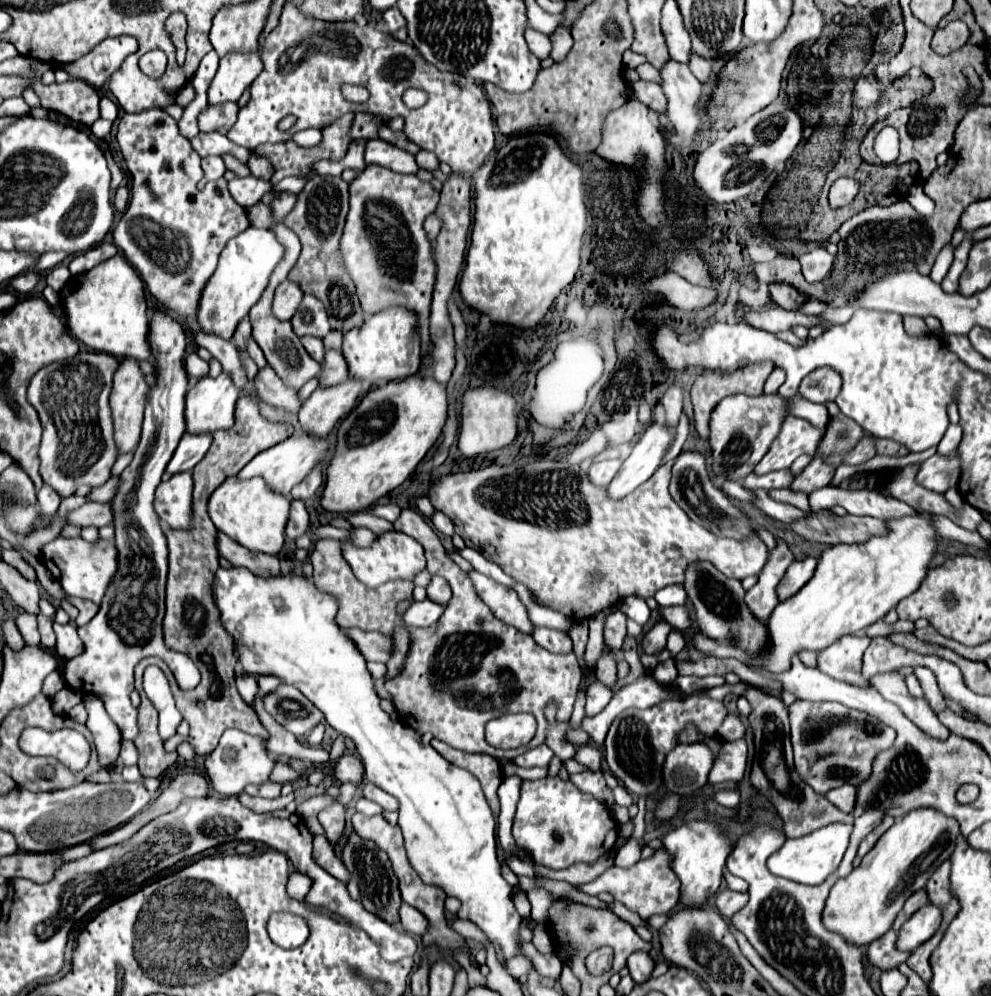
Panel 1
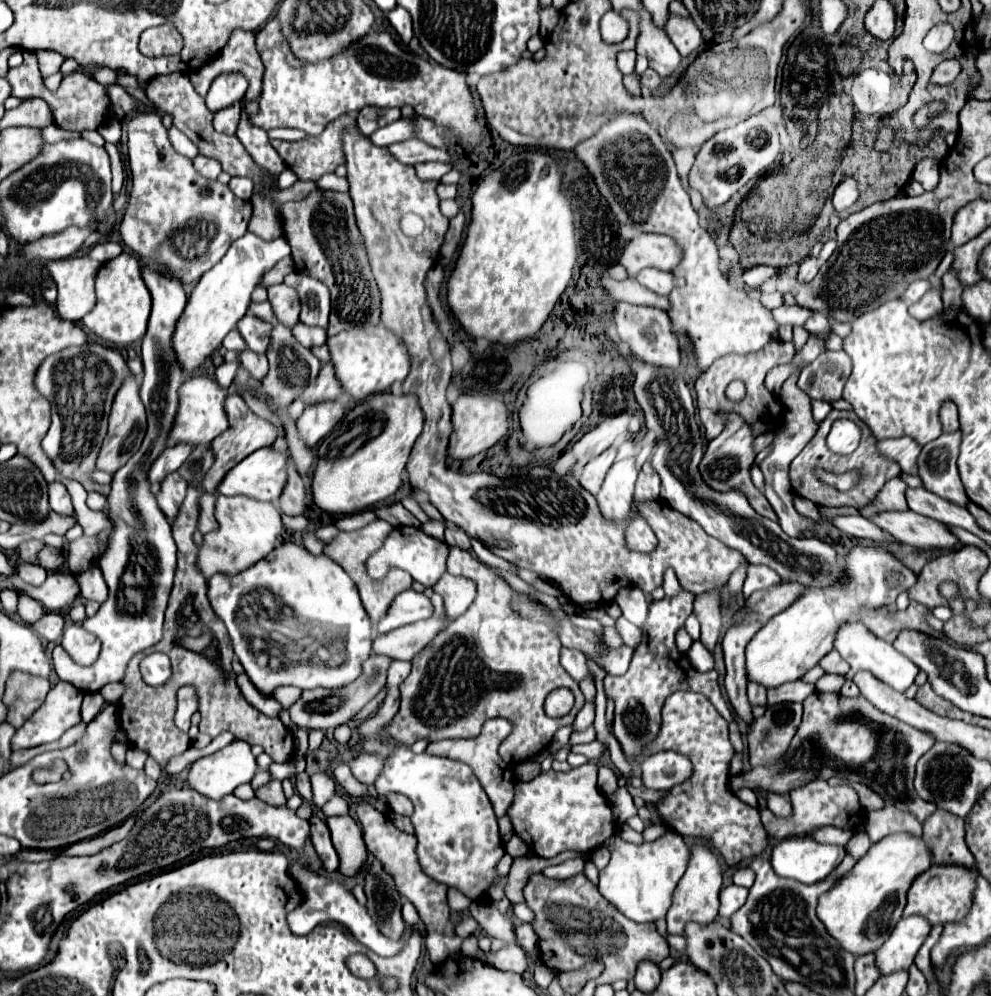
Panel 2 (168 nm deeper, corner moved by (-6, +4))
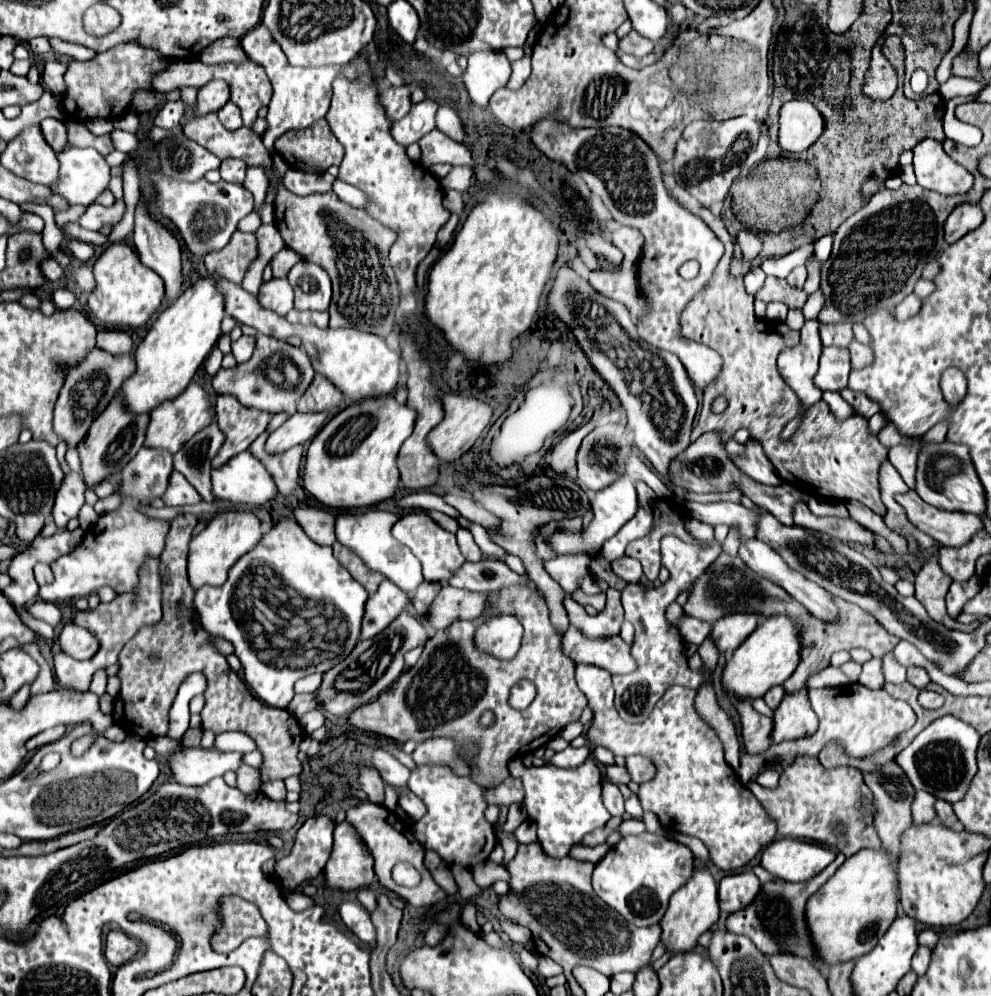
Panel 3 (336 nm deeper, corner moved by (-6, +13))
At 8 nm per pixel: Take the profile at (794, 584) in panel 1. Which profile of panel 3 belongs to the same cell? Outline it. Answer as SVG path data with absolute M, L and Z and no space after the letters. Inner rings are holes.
M745 613L727 615L727 617L719 619L717 623L713 623L711 639L717 645L719 653L733 651L741 645L743 639L749 637L749 633L755 631L757 623L759 623L757 615L745 615Z

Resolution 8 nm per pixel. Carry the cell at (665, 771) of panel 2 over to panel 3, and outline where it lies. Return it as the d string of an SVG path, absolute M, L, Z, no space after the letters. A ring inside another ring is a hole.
M641 755L627 757L627 765L625 767L627 767L629 775L631 775L631 781L635 781L635 783L651 781L653 775L655 775L655 765L647 757L641 757Z

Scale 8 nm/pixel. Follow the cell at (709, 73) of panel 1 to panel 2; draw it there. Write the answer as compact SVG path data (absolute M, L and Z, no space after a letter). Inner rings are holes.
M669 14L669 20L667 20L667 36L671 38L671 42L677 46L677 50L687 56L687 58L697 58L703 48L703 38L701 38L701 32L699 28L693 24L691 18L679 18L679 16L673 16Z

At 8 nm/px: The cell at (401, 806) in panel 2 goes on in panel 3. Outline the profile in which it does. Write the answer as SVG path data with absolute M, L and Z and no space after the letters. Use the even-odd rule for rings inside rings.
M411 791L399 795L399 805L403 807L403 811L407 815L411 815L413 821L419 821L427 813L427 807L423 805L423 801L415 793L411 793Z

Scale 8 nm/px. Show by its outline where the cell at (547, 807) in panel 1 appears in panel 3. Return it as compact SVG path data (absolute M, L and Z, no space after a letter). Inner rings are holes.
M513 759L509 767L513 777L523 779L527 813L537 823L539 841L551 857L567 857L573 843L581 843L587 833L597 827L605 827L605 823L611 819L601 801L601 771L591 759L577 769L559 769L551 763L527 769L521 759Z

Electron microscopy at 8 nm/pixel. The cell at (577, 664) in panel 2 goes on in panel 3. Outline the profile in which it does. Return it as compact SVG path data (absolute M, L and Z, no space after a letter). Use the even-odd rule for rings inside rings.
M577 665L575 671L577 685L589 699L589 709L593 711L593 721L587 731L587 739L591 745L603 745L611 749L615 755L643 755L653 761L657 773L651 781L639 785L639 801L643 811L651 811L659 817L659 823L669 831L669 833L685 833L701 839L705 847L709 849L713 863L721 867L723 871L735 871L745 867L763 847L775 841L777 829L775 821L771 821L769 813L755 801L755 795L739 781L737 773L729 767L729 763L723 757L723 743L717 737L717 733L695 713L693 709L693 699L695 699L695 689L687 687L669 687L665 695L657 701L651 717L647 723L625 723L615 707L613 707L613 685L611 685L611 673L595 667L595 665Z

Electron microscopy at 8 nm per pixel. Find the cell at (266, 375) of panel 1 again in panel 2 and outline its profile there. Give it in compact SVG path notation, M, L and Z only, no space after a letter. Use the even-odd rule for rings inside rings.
M245 350L245 352L241 352L239 360L241 360L241 364L251 372L253 378L263 380L263 378L267 376L269 364L267 364L267 356L265 356L265 354L255 354L255 352L251 352L251 350Z

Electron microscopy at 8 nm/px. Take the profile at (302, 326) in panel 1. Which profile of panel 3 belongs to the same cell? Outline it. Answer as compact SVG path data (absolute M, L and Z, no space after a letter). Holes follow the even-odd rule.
M301 259L289 271L287 279L295 291L295 309L327 311L331 301L331 279L323 267Z

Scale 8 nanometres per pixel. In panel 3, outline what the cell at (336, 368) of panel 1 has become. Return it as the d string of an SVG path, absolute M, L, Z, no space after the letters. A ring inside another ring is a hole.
M315 375L309 389L303 393L303 397L297 401L299 413L329 413L339 407L343 395L335 385L331 385L323 375Z

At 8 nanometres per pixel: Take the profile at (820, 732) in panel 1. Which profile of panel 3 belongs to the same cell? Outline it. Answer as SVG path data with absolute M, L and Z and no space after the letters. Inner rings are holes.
M859 683L835 687L835 689L809 689L809 701L819 717L819 729L815 735L799 741L787 741L773 745L763 755L743 755L741 757L741 769L739 779L743 785L747 785L761 769L775 769L783 771L789 763L793 763L799 755L811 755L817 757L821 749L829 741L841 741L845 747L845 753L851 757L865 757L871 755L883 747L887 747L901 731L907 731L915 725L915 711L911 705L907 705L901 699L893 699L885 689L871 691Z

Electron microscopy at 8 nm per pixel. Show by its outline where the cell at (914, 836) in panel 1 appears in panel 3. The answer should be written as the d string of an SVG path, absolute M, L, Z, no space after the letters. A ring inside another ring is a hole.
M863 849L857 855L845 859L845 863L835 871L835 875L807 901L807 927L815 937L815 949L819 949L819 957L827 961L827 967L843 961L853 961L865 953L869 953L877 941L885 935L889 925L897 917L897 877L895 877L897 857L885 853L885 849L873 851Z

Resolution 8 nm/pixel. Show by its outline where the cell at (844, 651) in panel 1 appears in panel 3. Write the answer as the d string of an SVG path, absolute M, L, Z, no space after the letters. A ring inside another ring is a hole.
M871 659L871 661L863 663L863 673L859 677L859 683L869 689L883 689L885 687L885 679L881 673L881 659Z

